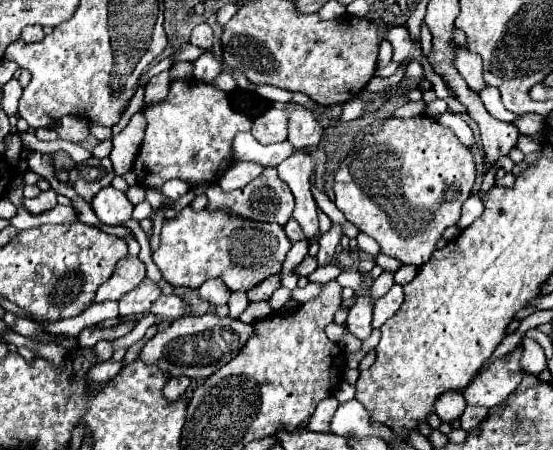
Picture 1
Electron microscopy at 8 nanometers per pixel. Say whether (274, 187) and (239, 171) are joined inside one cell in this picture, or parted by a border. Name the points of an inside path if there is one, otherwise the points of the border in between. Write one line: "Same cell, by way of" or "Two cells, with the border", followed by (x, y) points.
Two cells, with the border (219, 183), (220, 188), (224, 192), (233, 192), (234, 190), (244, 188), (254, 178), (260, 176), (265, 167)

